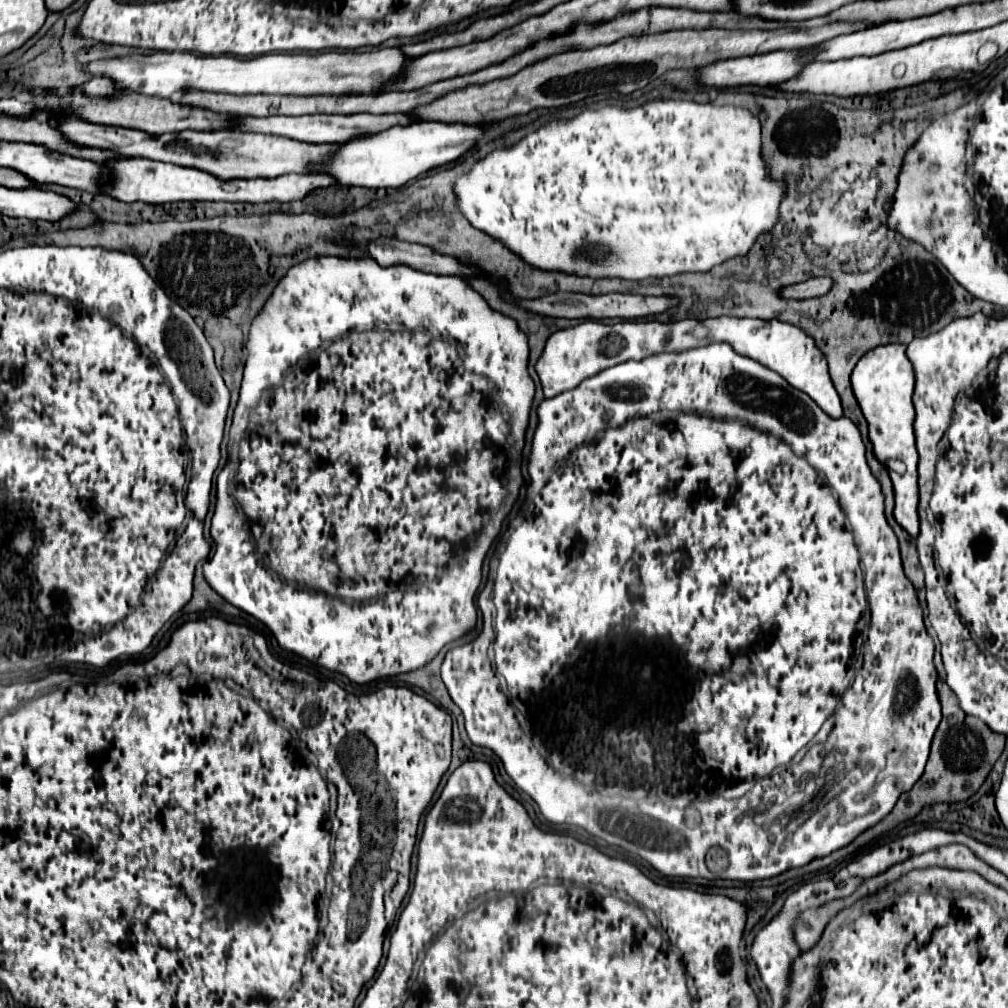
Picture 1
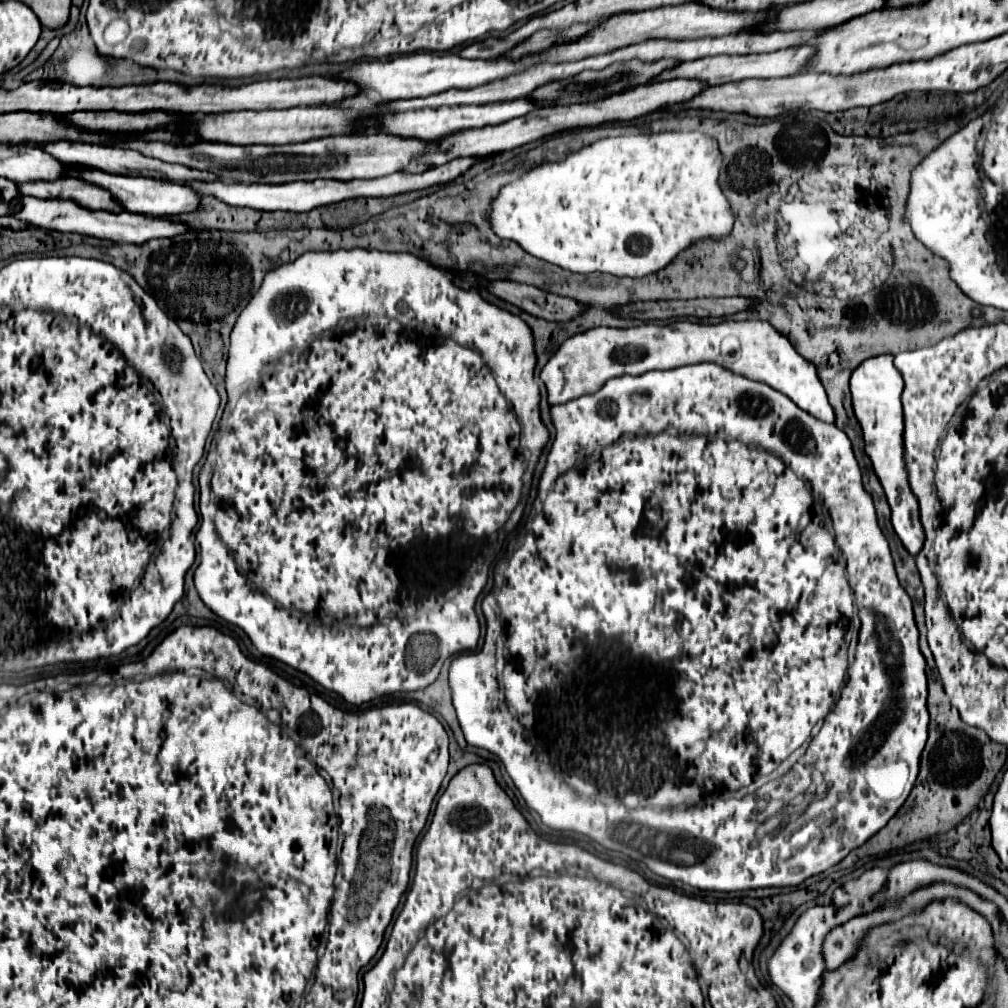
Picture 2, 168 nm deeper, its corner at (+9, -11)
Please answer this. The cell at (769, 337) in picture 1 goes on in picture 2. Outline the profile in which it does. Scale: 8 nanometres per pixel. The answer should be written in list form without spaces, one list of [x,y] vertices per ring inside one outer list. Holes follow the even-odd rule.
[[[677,320],[667,326],[641,324],[635,328],[591,328],[583,334],[565,340],[551,356],[541,372],[541,380],[549,392],[549,404],[563,404],[583,394],[597,392],[609,378],[625,374],[645,374],[651,370],[671,370],[687,364],[715,362],[749,380],[767,384],[811,416],[833,422],[833,408],[825,392],[819,392],[817,370],[811,362],[803,360],[791,346],[789,338],[775,330],[769,322],[761,320],[723,320],[719,324],[699,324]]]

